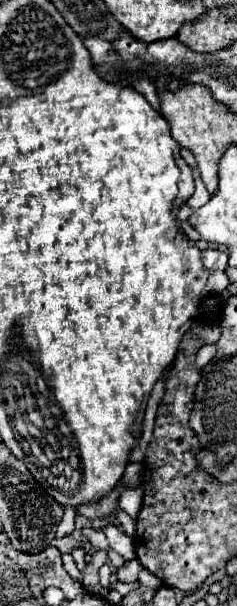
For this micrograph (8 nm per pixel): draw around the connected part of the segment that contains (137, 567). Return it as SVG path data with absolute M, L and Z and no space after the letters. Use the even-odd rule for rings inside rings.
M137 559L127 561L121 569L117 569L117 579L123 583L133 583L133 581L137 581L137 575L141 569L143 569L143 565Z

